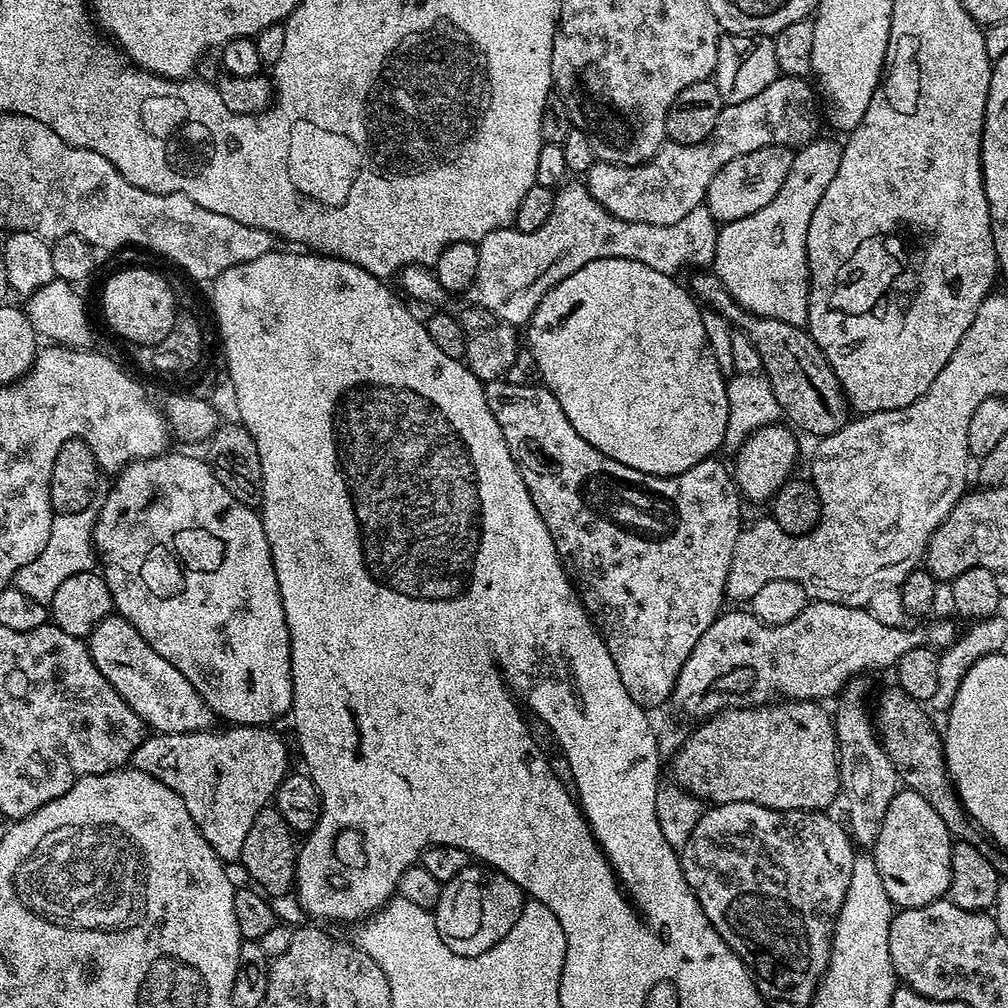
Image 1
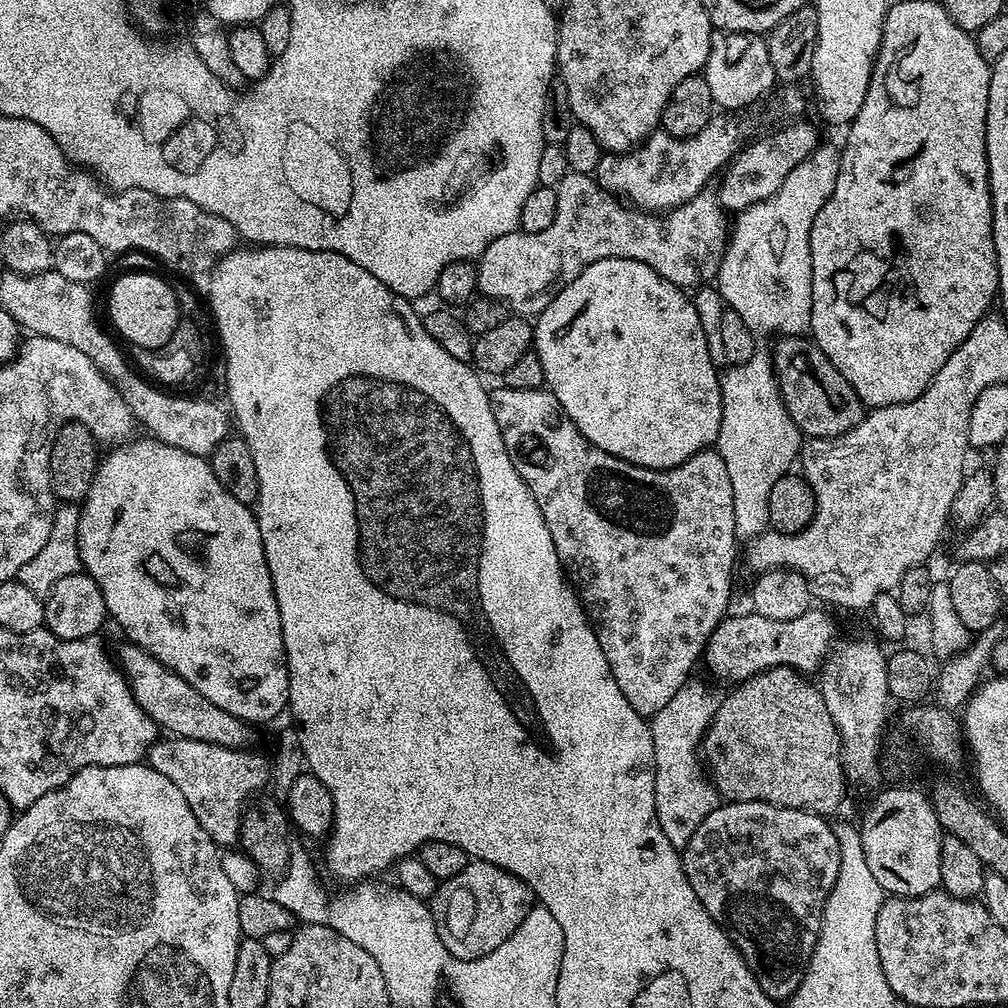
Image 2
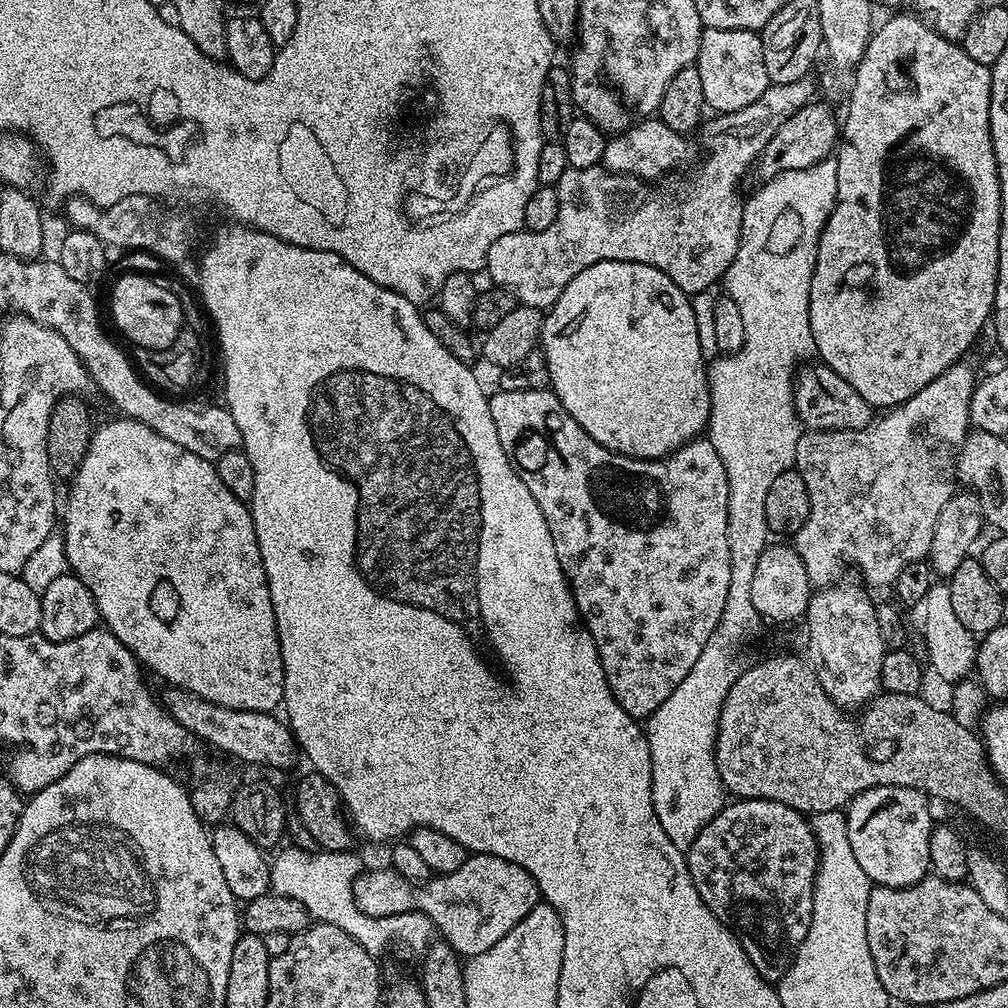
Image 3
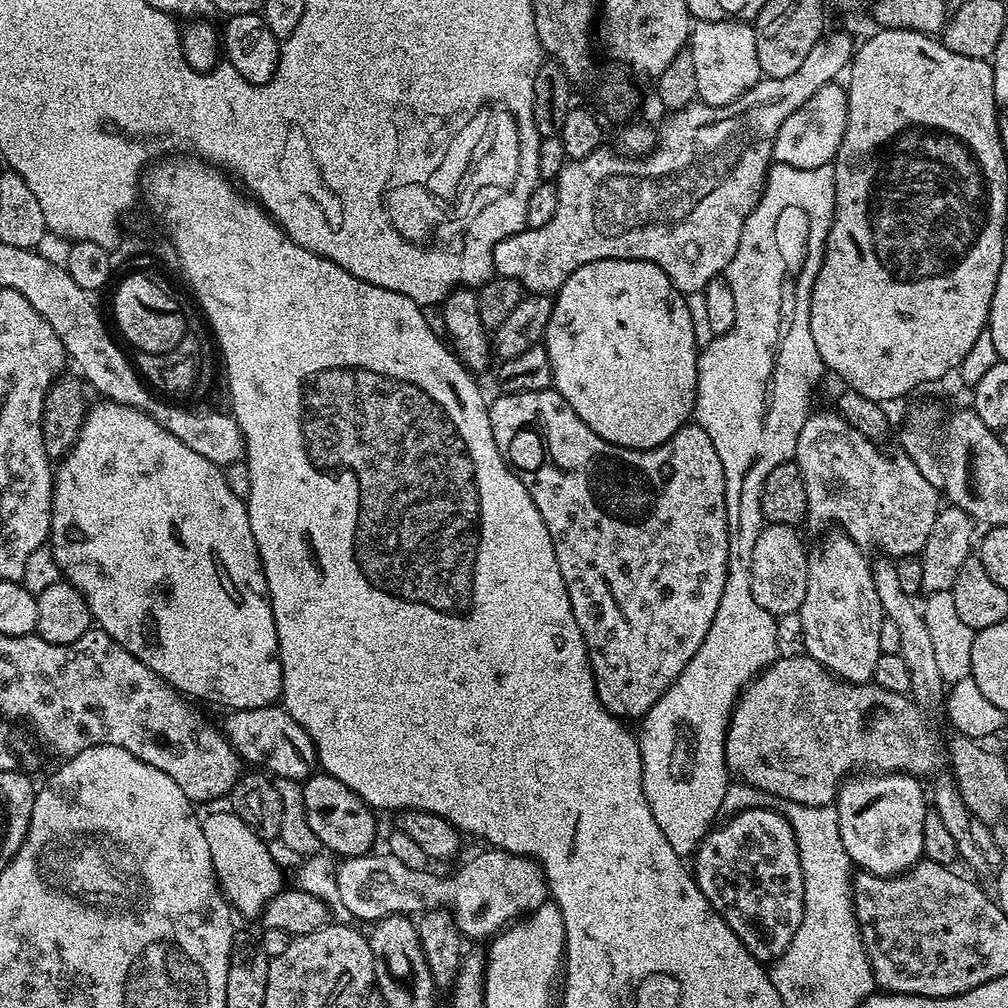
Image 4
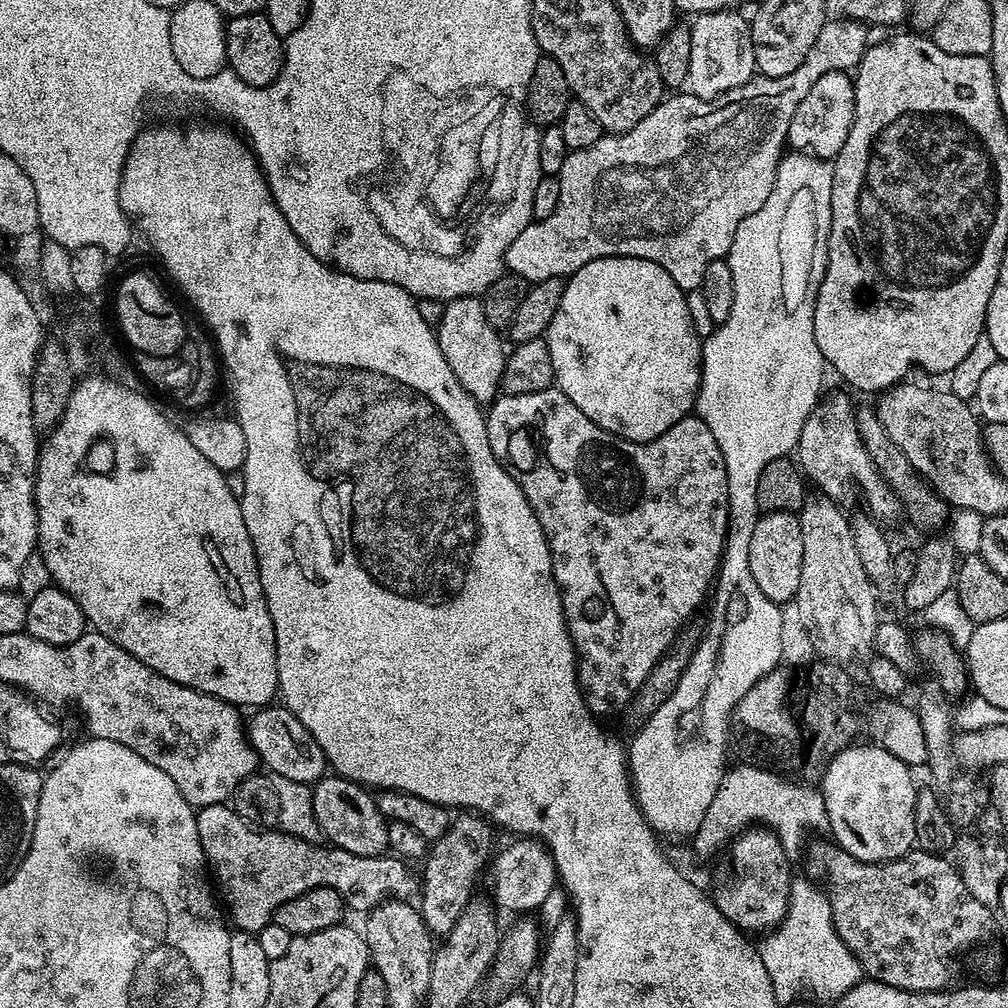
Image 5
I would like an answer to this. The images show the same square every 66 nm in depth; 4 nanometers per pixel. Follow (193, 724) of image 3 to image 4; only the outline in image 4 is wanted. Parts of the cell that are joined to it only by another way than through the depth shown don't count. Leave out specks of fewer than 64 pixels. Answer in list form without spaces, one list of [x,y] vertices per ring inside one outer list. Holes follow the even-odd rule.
[[[282,706],[232,710],[225,716],[228,717],[222,723],[224,737],[245,765],[259,766],[273,777],[299,782],[307,780],[317,771],[316,747],[310,734],[306,734],[306,730],[302,730],[302,726],[298,726],[298,722],[294,722],[294,718]]]

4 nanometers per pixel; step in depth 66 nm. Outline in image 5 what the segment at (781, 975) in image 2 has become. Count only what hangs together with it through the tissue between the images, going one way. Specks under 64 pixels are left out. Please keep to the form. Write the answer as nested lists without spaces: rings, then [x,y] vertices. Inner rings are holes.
[[[753,826],[739,833],[727,845],[727,852],[728,864],[721,866],[720,873],[716,876],[716,881],[713,882],[712,888],[710,887],[712,900],[718,906],[718,910],[722,910],[725,918],[745,933],[767,933],[784,921],[784,915],[790,902],[790,888],[794,879],[794,873],[792,873],[792,864],[788,861],[789,849],[778,839],[776,833],[771,828]]]

